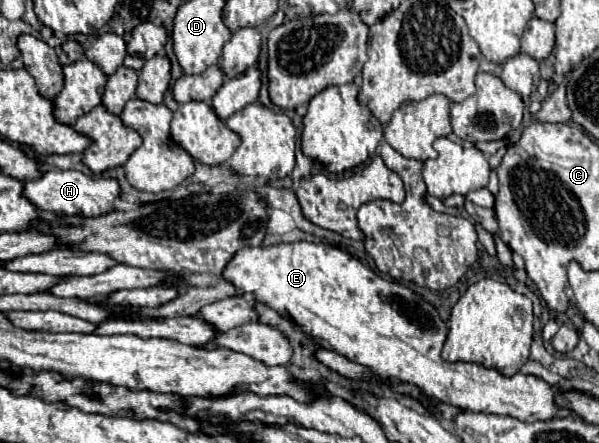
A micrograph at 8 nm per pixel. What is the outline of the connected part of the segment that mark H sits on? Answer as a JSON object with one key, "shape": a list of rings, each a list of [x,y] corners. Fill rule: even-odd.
{"shape":[[[47,169],[37,179],[23,183],[23,197],[27,197],[27,201],[31,201],[41,211],[97,217],[113,209],[113,201],[119,197],[119,183],[115,179],[105,179],[105,177],[87,177],[81,171],[73,169],[69,171]]]}

